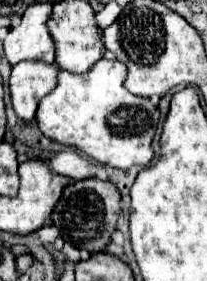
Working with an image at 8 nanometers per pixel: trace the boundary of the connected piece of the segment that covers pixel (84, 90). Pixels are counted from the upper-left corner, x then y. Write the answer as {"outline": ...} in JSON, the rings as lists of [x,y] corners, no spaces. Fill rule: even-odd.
{"outline":[[[99,60],[85,74],[59,70],[57,86],[41,100],[37,108],[35,120],[39,130],[63,146],[81,150],[99,164],[119,170],[147,166],[153,158],[151,142],[157,130],[159,110],[151,104],[151,100],[135,96],[123,88],[125,74],[125,64],[117,60]]]}

